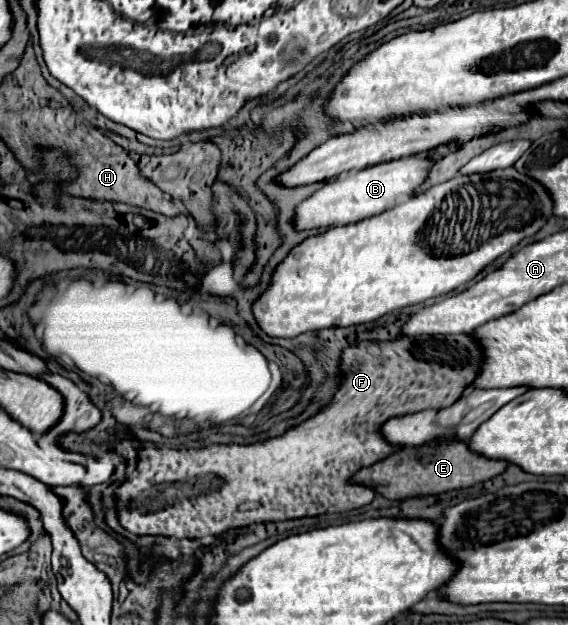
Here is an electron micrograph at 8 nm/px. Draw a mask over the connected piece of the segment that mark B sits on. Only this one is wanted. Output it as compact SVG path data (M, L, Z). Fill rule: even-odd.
M414 154L400 160L376 164L364 170L348 172L348 178L336 178L324 184L318 192L314 192L308 200L296 206L292 224L296 230L312 230L312 228L332 228L342 224L354 224L368 216L376 216L392 206L396 206L398 196L412 194L418 188L430 168L430 160L426 154Z

